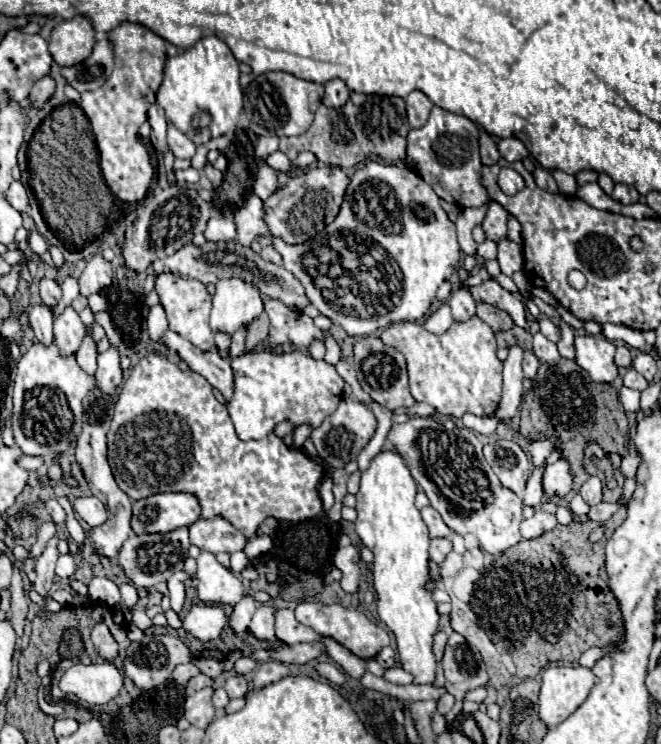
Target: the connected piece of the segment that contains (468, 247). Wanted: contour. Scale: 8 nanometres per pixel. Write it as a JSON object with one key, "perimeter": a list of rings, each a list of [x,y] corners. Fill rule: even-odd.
{"perimeter":[[[488,204],[482,208],[462,208],[456,220],[458,228],[458,242],[464,254],[474,254],[476,252],[476,242],[472,240],[472,228],[484,220],[488,212]]]}

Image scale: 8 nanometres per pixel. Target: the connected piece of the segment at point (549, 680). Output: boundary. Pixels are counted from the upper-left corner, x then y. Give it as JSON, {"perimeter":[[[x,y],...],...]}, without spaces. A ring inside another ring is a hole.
{"perimeter":[[[556,666],[542,674],[540,718],[548,728],[564,722],[588,696],[596,676],[584,666]]]}

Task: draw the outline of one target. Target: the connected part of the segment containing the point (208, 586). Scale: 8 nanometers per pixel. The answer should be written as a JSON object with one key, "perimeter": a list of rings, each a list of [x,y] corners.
{"perimeter":[[[202,550],[196,562],[198,562],[196,590],[198,590],[198,598],[204,604],[234,606],[244,596],[242,582],[226,566],[222,566],[212,552]]]}

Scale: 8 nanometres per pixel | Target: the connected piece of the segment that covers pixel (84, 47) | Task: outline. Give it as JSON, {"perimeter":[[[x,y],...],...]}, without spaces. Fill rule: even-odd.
{"perimeter":[[[86,16],[60,22],[50,36],[50,54],[56,64],[72,66],[84,62],[96,44],[96,32]]]}

